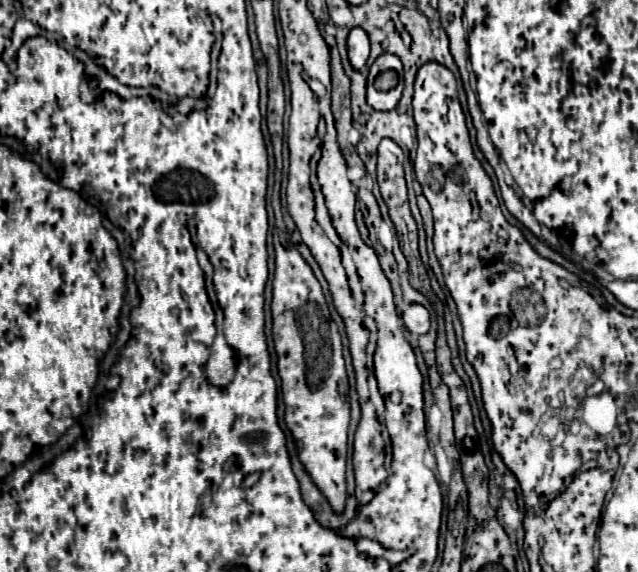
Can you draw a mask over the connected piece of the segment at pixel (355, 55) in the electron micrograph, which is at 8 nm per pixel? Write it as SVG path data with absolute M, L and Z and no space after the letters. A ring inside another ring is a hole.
M354 27L348 35L348 57L354 69L362 69L366 65L366 59L370 55L370 43L368 43L368 35L364 33L364 29Z

